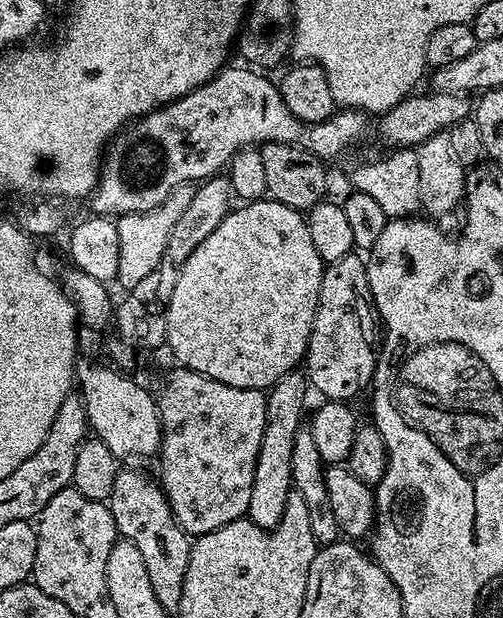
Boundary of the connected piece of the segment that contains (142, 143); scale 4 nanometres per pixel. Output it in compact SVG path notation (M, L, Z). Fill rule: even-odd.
M245 65L240 66L226 66L199 89L165 107L158 107L156 111L141 116L118 131L103 156L101 175L97 178L97 188L91 196L92 210L98 215L120 217L132 211L155 209L155 205L163 205L163 201L167 201L173 188L184 183L196 184L224 172L233 155L242 148L252 148L262 143L296 143L321 160L330 161L340 151L347 150L352 143L364 137L366 112L341 109L327 121L306 125L302 119L295 117L295 113L291 113L291 109L287 109L287 105L283 105L280 86L265 76L268 74Z

